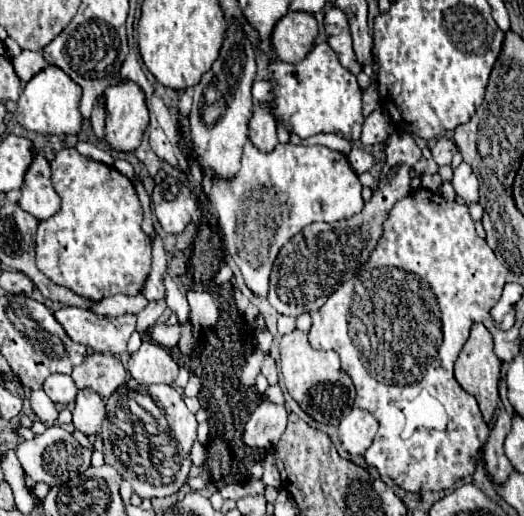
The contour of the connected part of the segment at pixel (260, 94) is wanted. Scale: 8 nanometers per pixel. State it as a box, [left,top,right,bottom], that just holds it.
[253,80,275,102]

